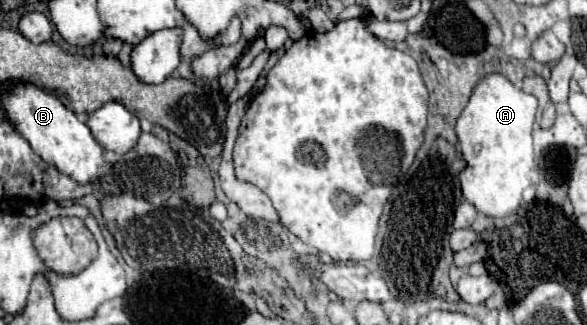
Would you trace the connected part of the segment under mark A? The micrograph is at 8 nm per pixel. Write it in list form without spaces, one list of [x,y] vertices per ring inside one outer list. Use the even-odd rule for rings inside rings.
[[[493,73],[493,75],[485,77],[485,79],[475,87],[475,91],[473,91],[473,95],[471,95],[467,107],[463,109],[463,113],[461,113],[461,117],[459,117],[457,125],[455,125],[455,131],[457,131],[459,143],[461,143],[461,155],[463,155],[465,163],[467,163],[467,167],[459,173],[463,199],[465,199],[467,203],[471,203],[479,213],[483,213],[483,215],[487,215],[487,217],[501,217],[501,219],[503,219],[503,217],[509,217],[511,213],[515,213],[515,211],[519,209],[519,205],[521,205],[521,195],[523,195],[523,191],[531,185],[531,177],[533,177],[533,171],[535,171],[535,155],[533,155],[533,137],[531,137],[531,131],[532,134],[535,134],[539,129],[543,129],[543,127],[539,127],[539,123],[537,123],[537,113],[535,117],[535,109],[537,109],[537,99],[533,99],[533,95],[523,93],[521,89],[517,89],[517,87],[515,87],[509,79],[505,79],[503,75]]]

